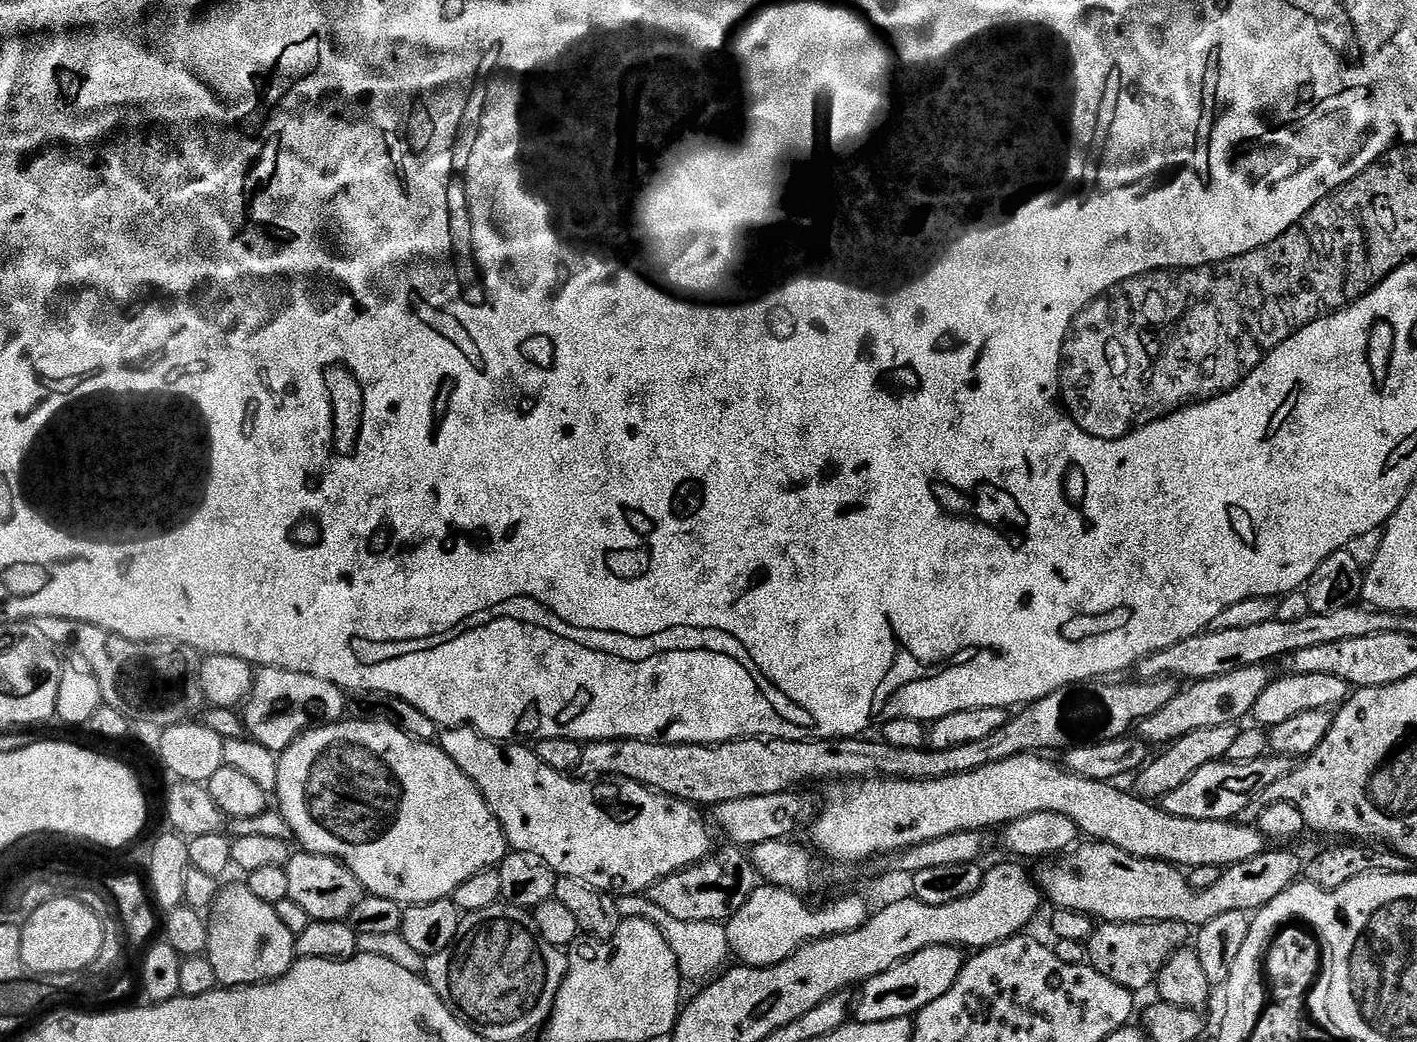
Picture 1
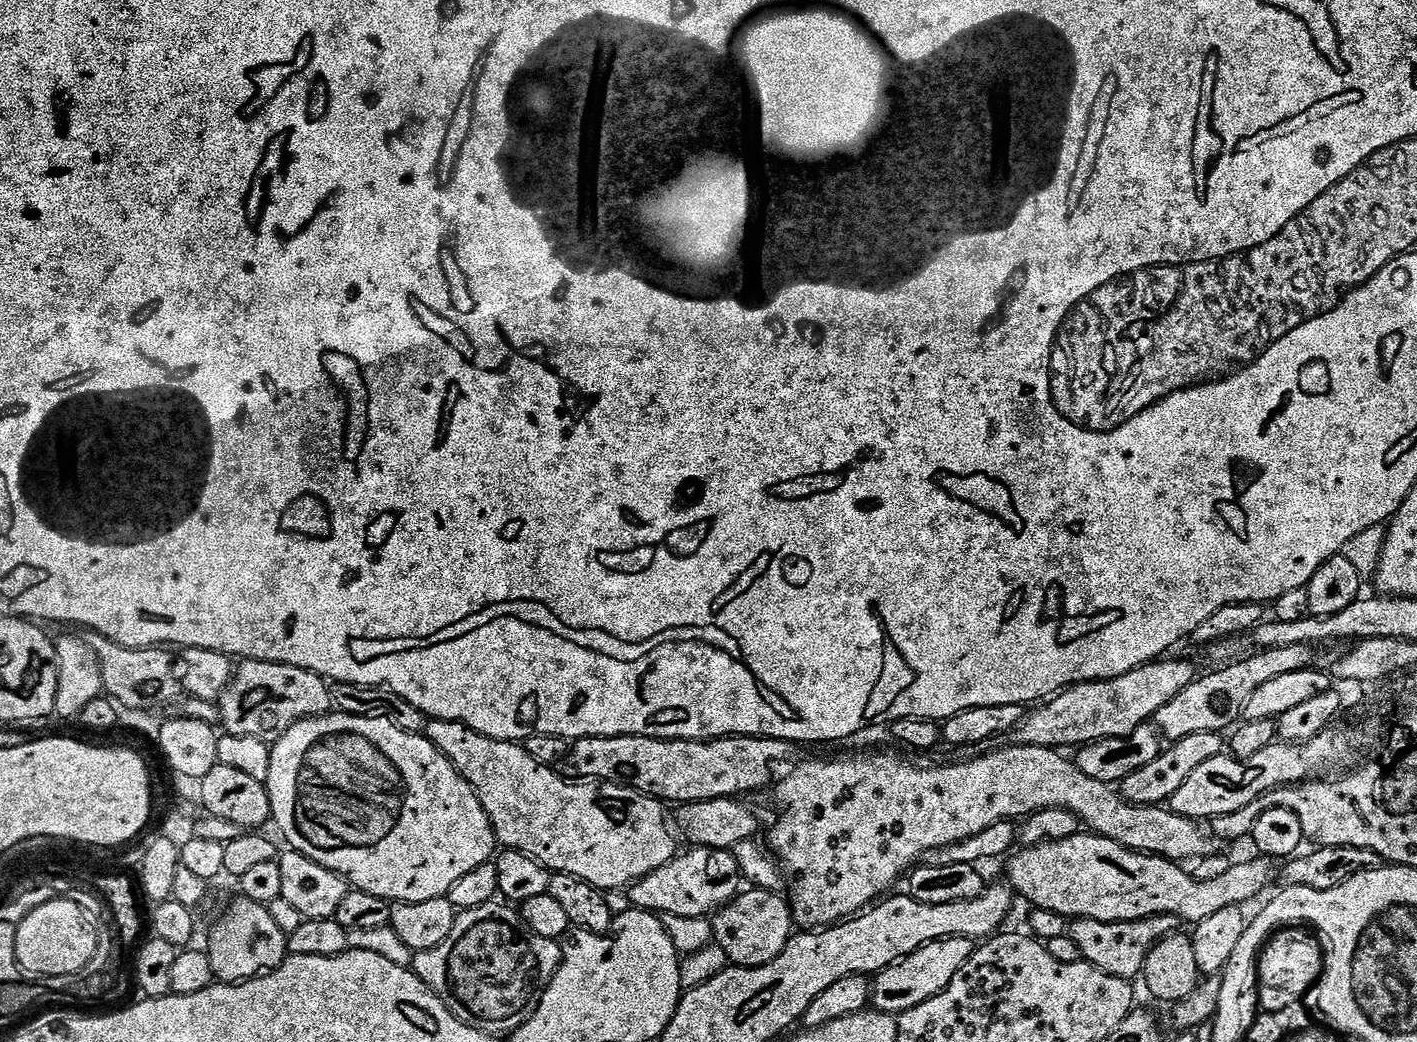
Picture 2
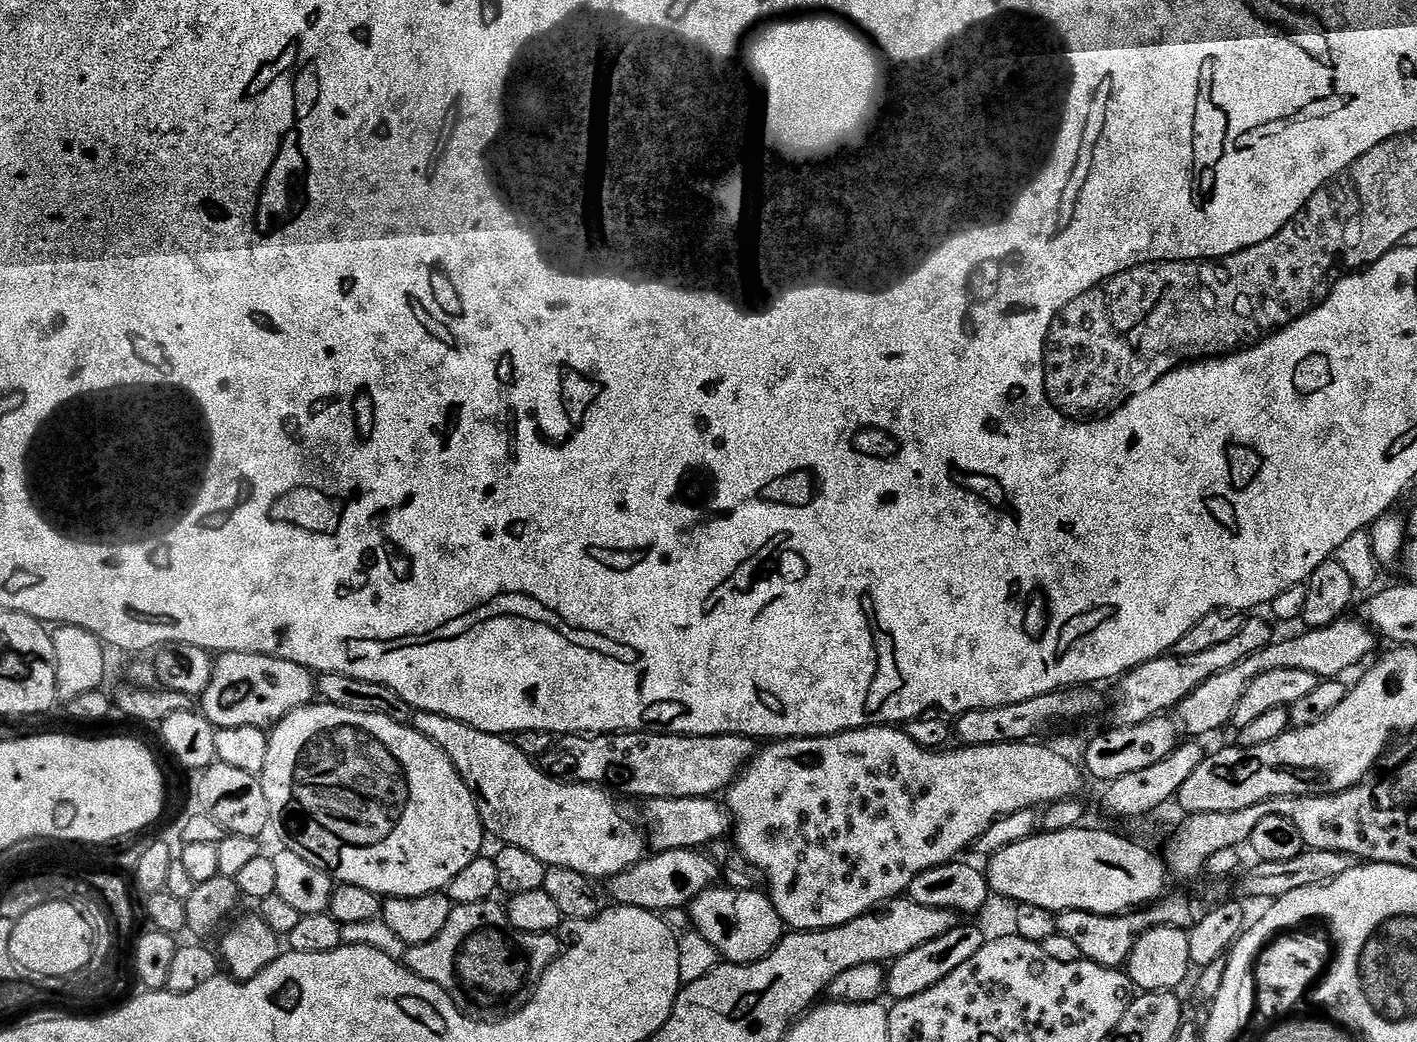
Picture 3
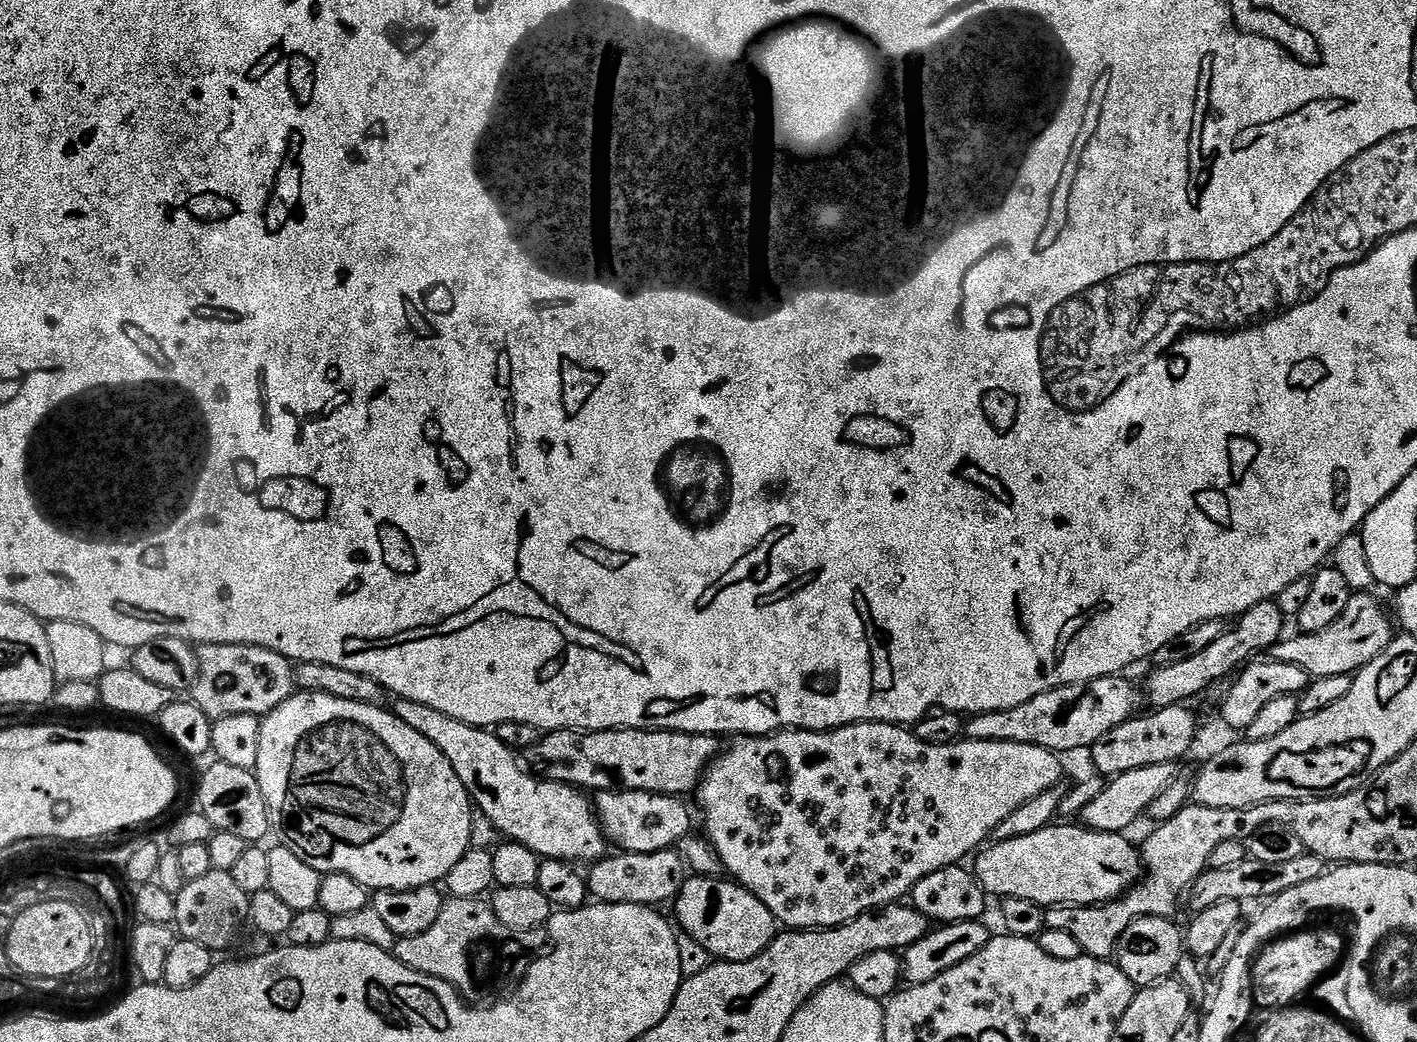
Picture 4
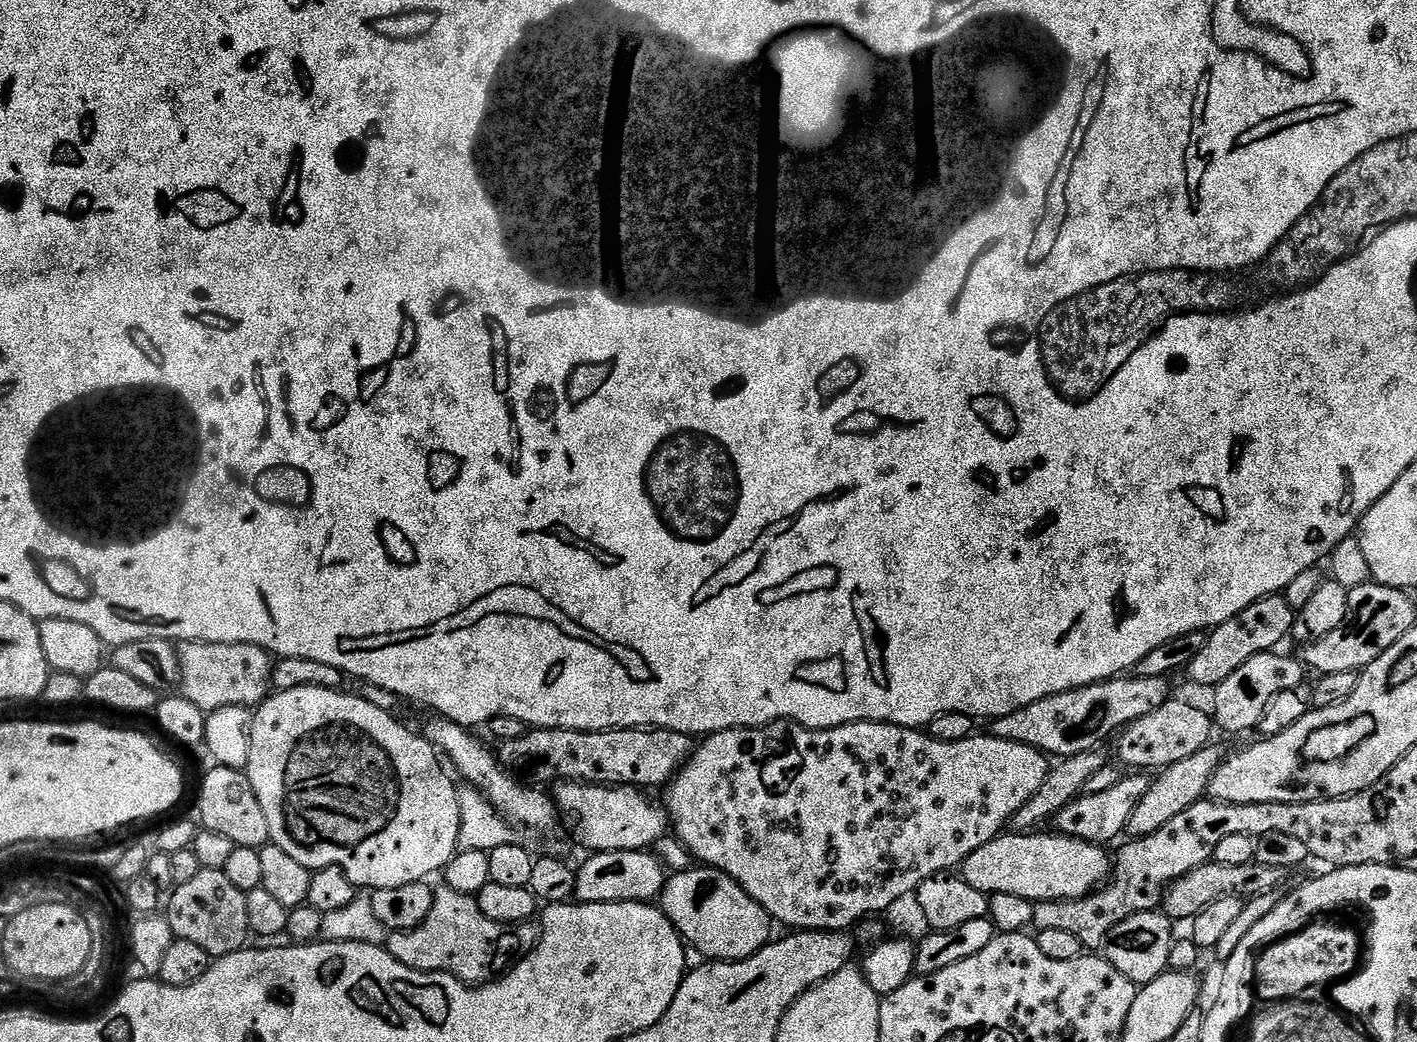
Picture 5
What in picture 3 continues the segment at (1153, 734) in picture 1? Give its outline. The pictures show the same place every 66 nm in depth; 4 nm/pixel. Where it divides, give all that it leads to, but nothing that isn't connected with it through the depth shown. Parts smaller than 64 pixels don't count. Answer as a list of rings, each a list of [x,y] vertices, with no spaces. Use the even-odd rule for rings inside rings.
[[[1341,618],[1335,620],[1330,626],[1325,628],[1314,628],[1304,630],[1301,636],[1296,636],[1293,640],[1280,640],[1266,645],[1262,650],[1250,654],[1238,666],[1230,666],[1230,670],[1222,670],[1222,674],[1214,674],[1194,694],[1190,694],[1174,710],[1175,719],[1179,727],[1189,737],[1204,738],[1211,732],[1216,732],[1219,728],[1231,725],[1236,718],[1238,702],[1242,702],[1242,694],[1262,674],[1272,670],[1306,670],[1310,674],[1321,678],[1340,678],[1351,670],[1355,664],[1360,664],[1372,652],[1372,647],[1378,643],[1378,637],[1363,619],[1348,620]]]

